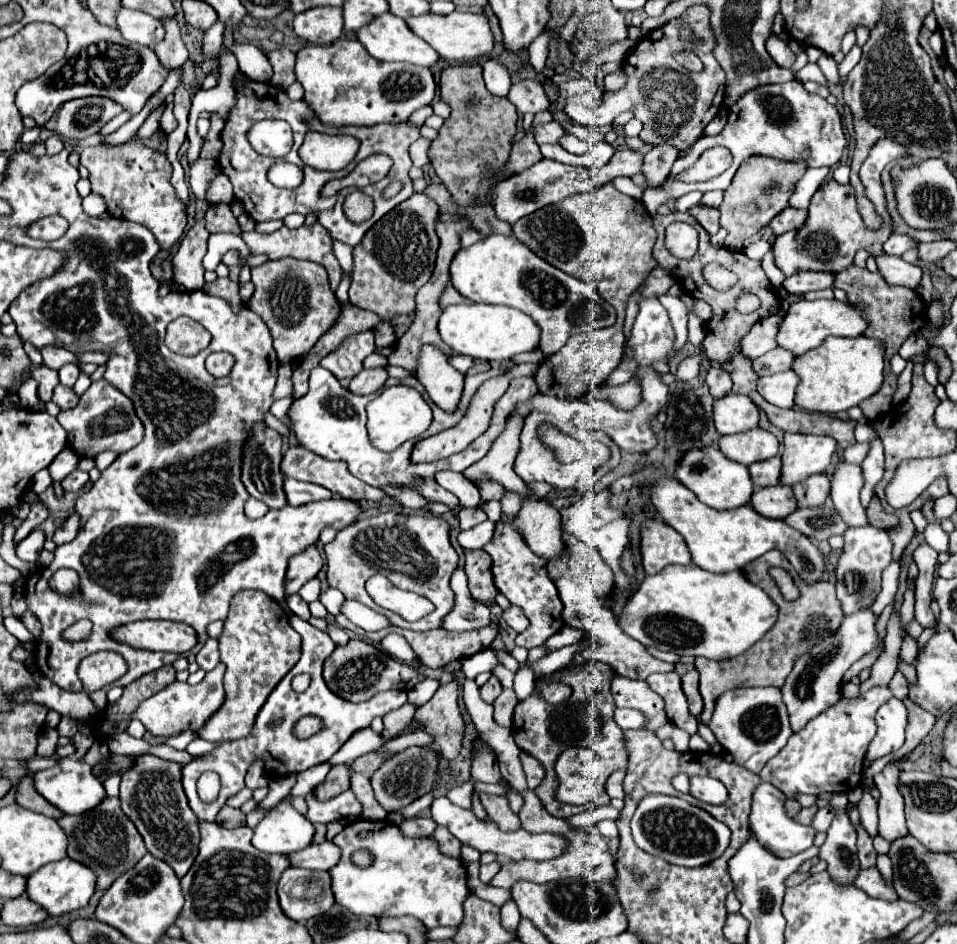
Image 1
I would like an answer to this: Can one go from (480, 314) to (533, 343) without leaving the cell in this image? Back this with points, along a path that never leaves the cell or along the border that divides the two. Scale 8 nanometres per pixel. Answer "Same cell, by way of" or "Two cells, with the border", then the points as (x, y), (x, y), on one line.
Same cell, by way of (503, 337)

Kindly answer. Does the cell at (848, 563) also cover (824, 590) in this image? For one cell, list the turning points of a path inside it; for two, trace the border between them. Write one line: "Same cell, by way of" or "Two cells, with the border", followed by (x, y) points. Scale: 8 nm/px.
Two cells, with the border (834, 579), (836, 582), (836, 594), (839, 598), (839, 601), (842, 603), (842, 610), (844, 611), (844, 614)

